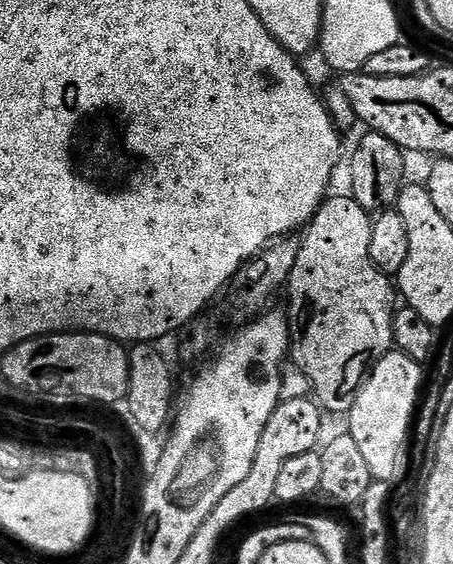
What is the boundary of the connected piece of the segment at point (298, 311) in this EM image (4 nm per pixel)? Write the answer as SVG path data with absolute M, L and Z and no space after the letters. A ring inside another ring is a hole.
M343 195L337 196L336 199L324 198L315 210L315 215L302 232L297 261L285 284L285 295L295 295L295 306L289 312L295 319L299 319L299 327L295 327L295 339L299 339L299 343L295 343L295 356L290 359L299 359L299 364L295 367L308 379L313 398L324 412L346 412L349 407L348 400L359 390L368 374L373 356L384 354L393 343L393 287L392 284L391 287L387 284L388 276L380 272L367 253L371 240L372 216L365 209L361 209L355 199ZM307 295L311 295L311 307L315 307L311 331L307 331Z

